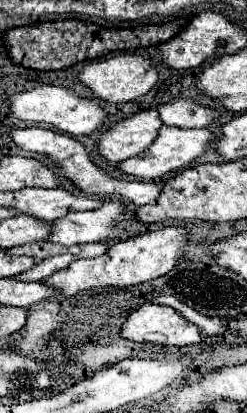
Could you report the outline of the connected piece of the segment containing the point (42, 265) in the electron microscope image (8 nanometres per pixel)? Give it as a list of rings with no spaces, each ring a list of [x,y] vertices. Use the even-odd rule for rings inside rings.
[[[71,255],[47,257],[47,259],[43,259],[43,261],[39,261],[33,269],[29,269],[29,271],[17,275],[17,279],[21,279],[21,281],[41,281],[41,279],[47,279],[47,277],[51,277],[55,271],[65,269],[73,259],[75,259],[75,257],[71,257]]]

